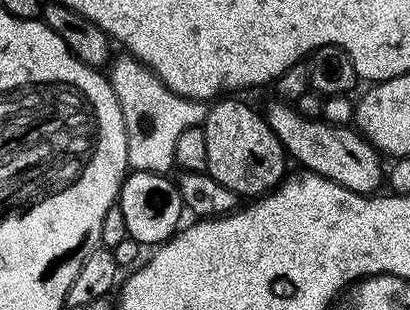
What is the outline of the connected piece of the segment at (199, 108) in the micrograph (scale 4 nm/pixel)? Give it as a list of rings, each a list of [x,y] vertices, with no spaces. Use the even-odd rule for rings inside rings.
[[[131,55],[117,56],[111,62],[112,90],[122,107],[122,119],[126,127],[126,159],[129,170],[150,171],[165,175],[173,172],[176,160],[174,147],[177,140],[190,127],[203,126],[206,105],[203,101],[191,101],[189,97],[170,91],[147,65]]]

